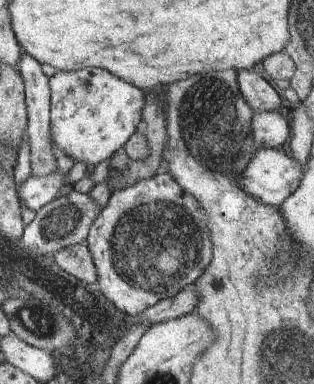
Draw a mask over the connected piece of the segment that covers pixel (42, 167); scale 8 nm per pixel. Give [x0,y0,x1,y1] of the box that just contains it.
[16,48,59,176]

